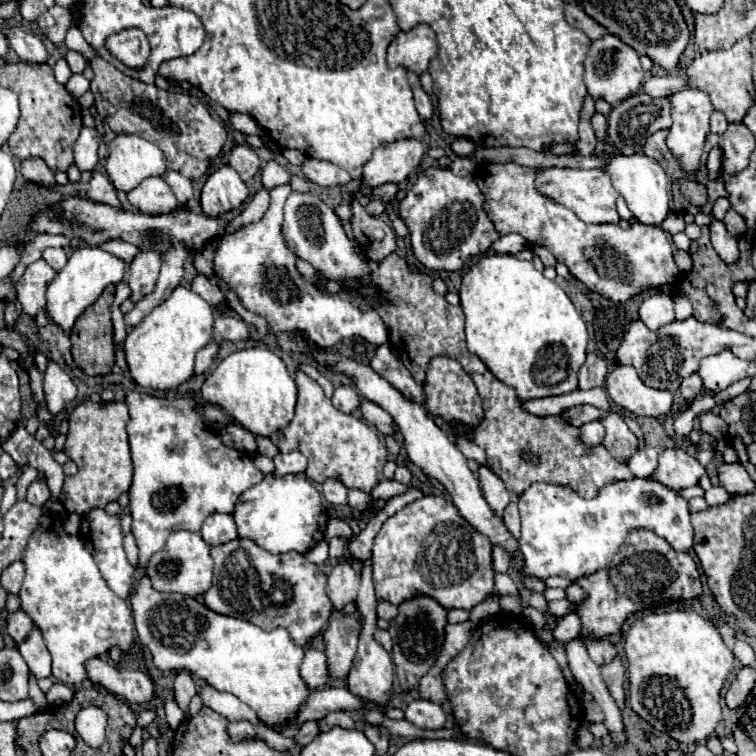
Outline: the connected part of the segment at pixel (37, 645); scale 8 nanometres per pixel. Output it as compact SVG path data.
M34 627L32 635L18 645L24 661L28 663L28 669L30 673L36 677L36 679L44 679L44 677L50 677L50 653L44 645L44 639L40 635L40 631Z

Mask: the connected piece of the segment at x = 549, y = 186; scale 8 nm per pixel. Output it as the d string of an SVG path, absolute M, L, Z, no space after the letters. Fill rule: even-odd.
M542 169L536 175L536 189L542 195L548 195L564 207L572 209L584 223L620 223L616 213L616 199L620 193L616 193L610 177L600 169Z

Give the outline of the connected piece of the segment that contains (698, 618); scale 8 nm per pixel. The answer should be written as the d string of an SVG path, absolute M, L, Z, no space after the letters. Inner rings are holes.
M694 609L648 613L628 627L624 653L630 681L628 705L678 743L704 743L722 719L720 691L736 671L736 659L718 631Z

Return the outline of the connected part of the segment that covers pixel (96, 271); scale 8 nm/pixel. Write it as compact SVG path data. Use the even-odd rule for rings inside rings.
M86 245L86 247L74 249L74 253L68 257L66 267L62 271L58 271L54 281L48 285L48 293L46 293L48 319L52 323L56 323L58 327L62 327L64 333L70 333L72 325L82 315L82 311L100 297L100 293L104 291L106 285L120 283L124 277L124 271L126 271L126 263L122 259L102 251L100 247Z

